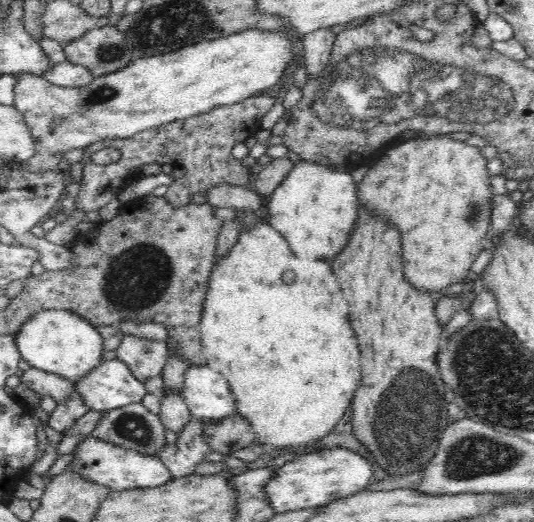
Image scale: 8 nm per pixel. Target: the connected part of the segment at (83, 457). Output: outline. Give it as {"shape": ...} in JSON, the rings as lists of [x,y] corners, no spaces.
{"shape":[[[92,434],[78,444],[72,453],[75,461],[67,467],[65,472],[69,471],[89,482],[105,486],[110,492],[161,487],[176,478],[171,476],[169,469],[155,456],[124,449],[121,445],[113,445]]]}

